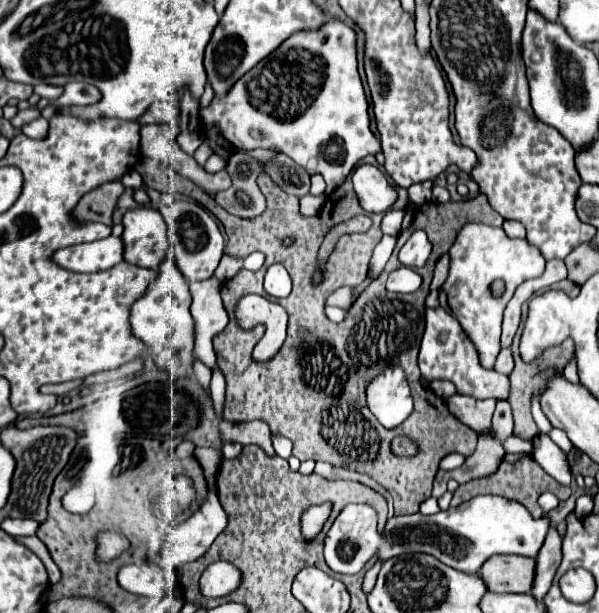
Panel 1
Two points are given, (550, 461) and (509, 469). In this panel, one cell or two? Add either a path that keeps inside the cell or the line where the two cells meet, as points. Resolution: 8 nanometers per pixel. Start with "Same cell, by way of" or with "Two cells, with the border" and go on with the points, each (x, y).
Two cells, with the border (530, 455), (545, 470), (545, 473), (551, 475), (551, 477), (553, 477), (553, 479), (556, 479), (559, 483), (569, 486)

